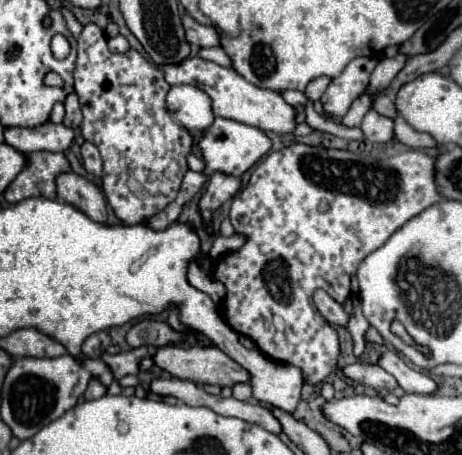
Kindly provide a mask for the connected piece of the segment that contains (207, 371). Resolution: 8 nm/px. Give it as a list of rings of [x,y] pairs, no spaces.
[[[171,345],[171,347],[161,347],[157,349],[157,353],[153,355],[153,363],[157,367],[161,367],[163,371],[171,373],[177,379],[185,379],[185,381],[193,381],[199,385],[219,385],[219,387],[233,387],[235,383],[247,383],[249,375],[247,371],[243,371],[243,367],[239,367],[231,357],[227,357],[223,351],[219,351],[217,347],[179,347],[179,345]]]

